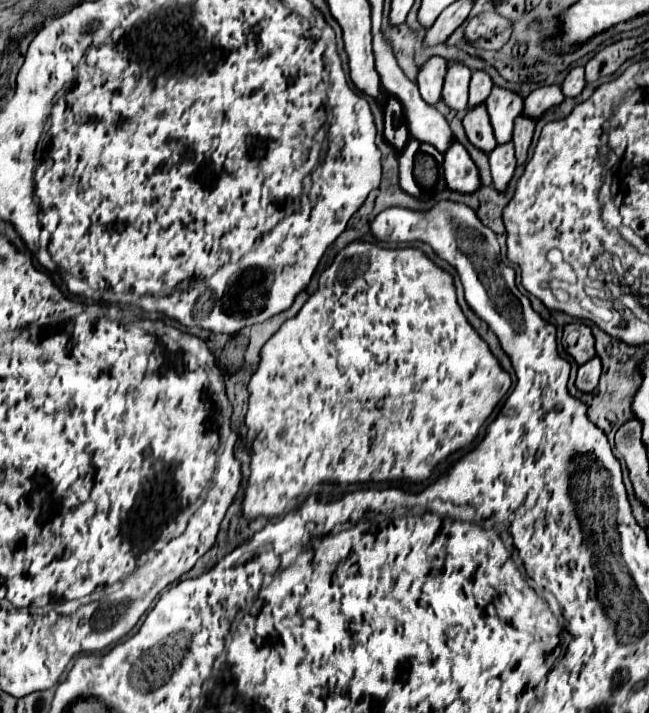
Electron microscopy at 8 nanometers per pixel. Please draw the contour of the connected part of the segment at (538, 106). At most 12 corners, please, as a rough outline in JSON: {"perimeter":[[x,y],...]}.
{"perimeter":[[557,84],[539,86],[525,98],[525,114],[535,120],[555,104],[563,92]]}

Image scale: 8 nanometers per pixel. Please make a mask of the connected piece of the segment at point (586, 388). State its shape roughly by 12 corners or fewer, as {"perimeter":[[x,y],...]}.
{"perimeter":[[601,358],[579,366],[575,384],[581,392],[597,388]]}

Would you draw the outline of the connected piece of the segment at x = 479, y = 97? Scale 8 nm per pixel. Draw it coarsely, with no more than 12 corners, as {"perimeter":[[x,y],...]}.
{"perimeter":[[473,70],[469,84],[469,108],[485,102],[491,76]]}

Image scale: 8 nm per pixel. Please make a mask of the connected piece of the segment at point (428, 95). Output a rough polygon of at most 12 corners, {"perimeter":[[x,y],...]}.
{"perimeter":[[431,56],[417,76],[421,96],[429,104],[441,98],[447,62]]}

